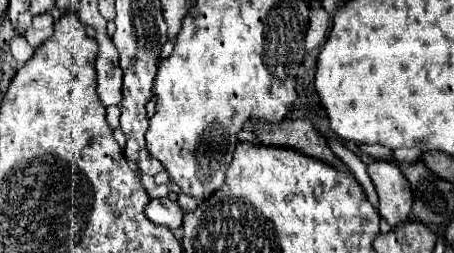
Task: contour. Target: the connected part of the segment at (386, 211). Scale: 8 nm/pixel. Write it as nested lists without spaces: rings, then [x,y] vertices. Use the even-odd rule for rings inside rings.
[[[371,162],[367,172],[379,194],[379,212],[389,226],[405,222],[411,214],[413,194],[401,170],[389,162]]]

